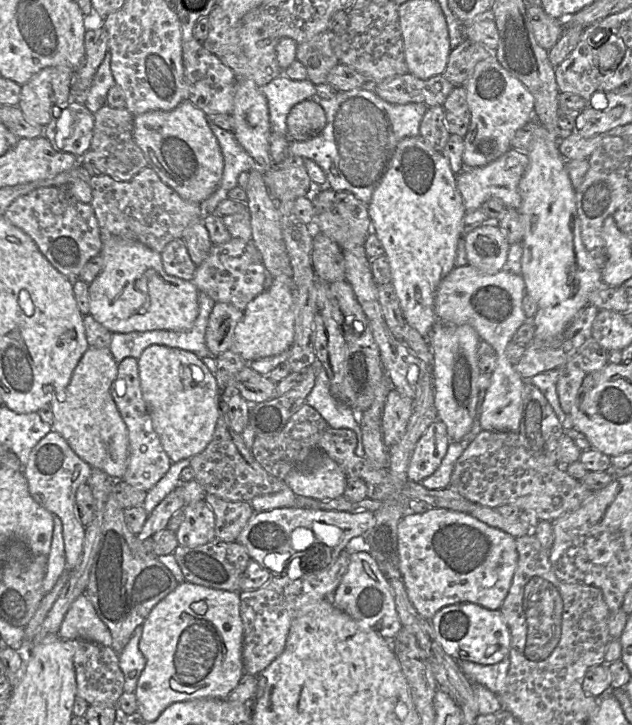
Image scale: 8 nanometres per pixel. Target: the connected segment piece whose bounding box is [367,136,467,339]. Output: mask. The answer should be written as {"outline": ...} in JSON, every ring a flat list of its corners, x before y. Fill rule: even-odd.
{"outline":[[422,136,404,138,396,146,367,208,371,233,382,243,390,264,392,285,403,316,408,325,427,339,439,322,434,310,435,293,440,282,455,268,462,220,467,213,456,184,456,174,452,172,447,158,434,150]]}

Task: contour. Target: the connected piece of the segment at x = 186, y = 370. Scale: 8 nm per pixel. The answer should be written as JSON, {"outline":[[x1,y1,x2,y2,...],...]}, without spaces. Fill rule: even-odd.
{"outline":[[153,344,139,358,138,376,152,427,172,462,190,459,211,441,219,416,215,375,193,352]]}

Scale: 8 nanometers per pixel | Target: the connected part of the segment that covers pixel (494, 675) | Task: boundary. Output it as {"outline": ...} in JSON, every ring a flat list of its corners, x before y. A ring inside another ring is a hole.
{"outline":[[509,655,492,665,483,665,468,660,458,660,457,664,471,682,485,686,496,695,503,691,510,667]]}

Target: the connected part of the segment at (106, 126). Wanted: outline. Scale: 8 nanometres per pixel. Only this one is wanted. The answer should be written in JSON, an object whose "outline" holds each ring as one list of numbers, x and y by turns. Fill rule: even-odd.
{"outline":[[104,105,94,116,94,133,88,150,80,158,80,165,91,175,108,175,119,181,129,181,148,161,134,139,134,116,126,108]]}

